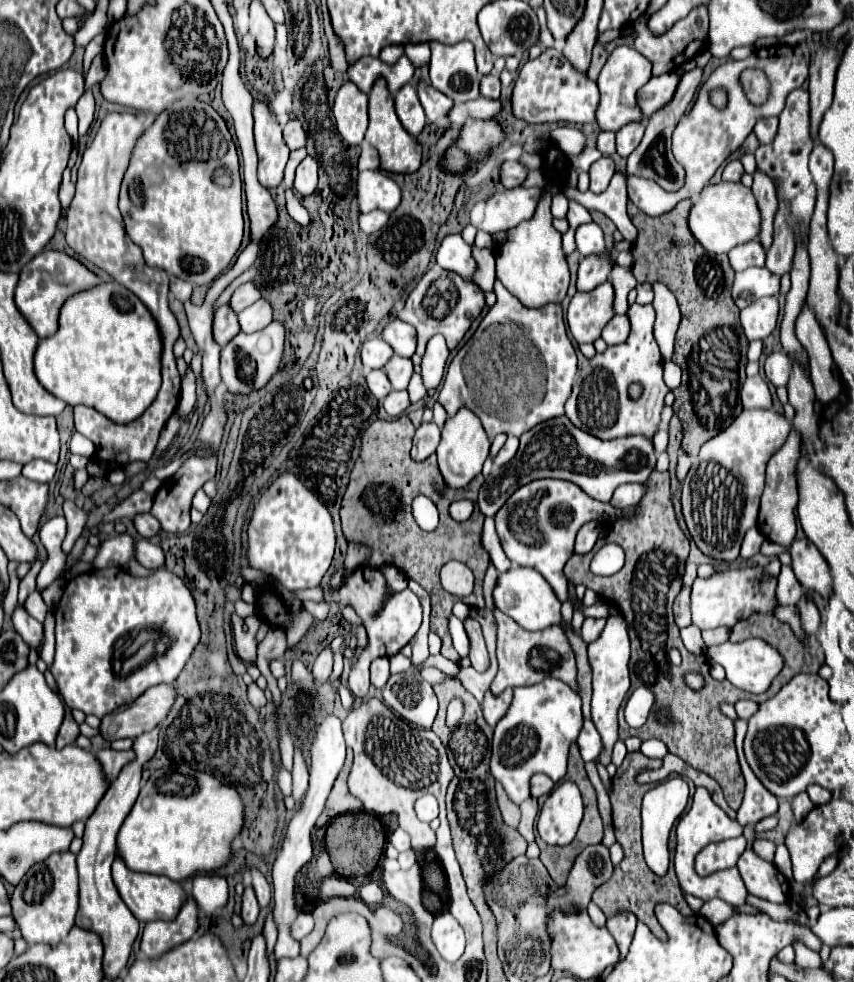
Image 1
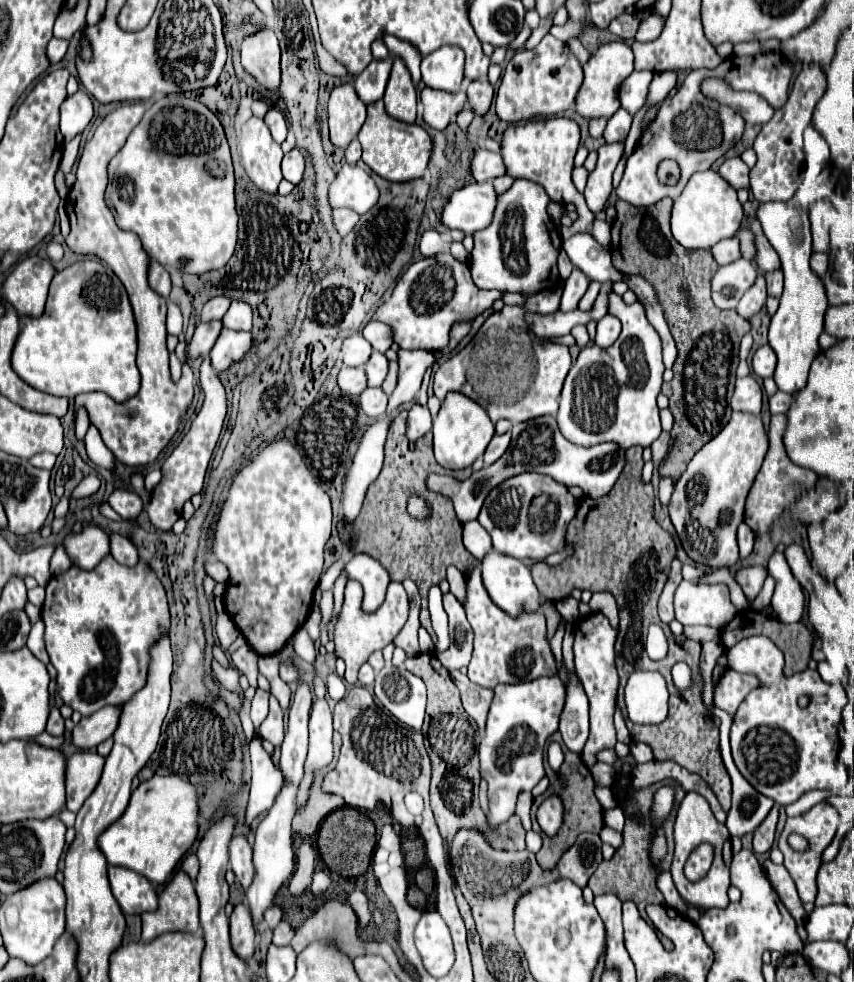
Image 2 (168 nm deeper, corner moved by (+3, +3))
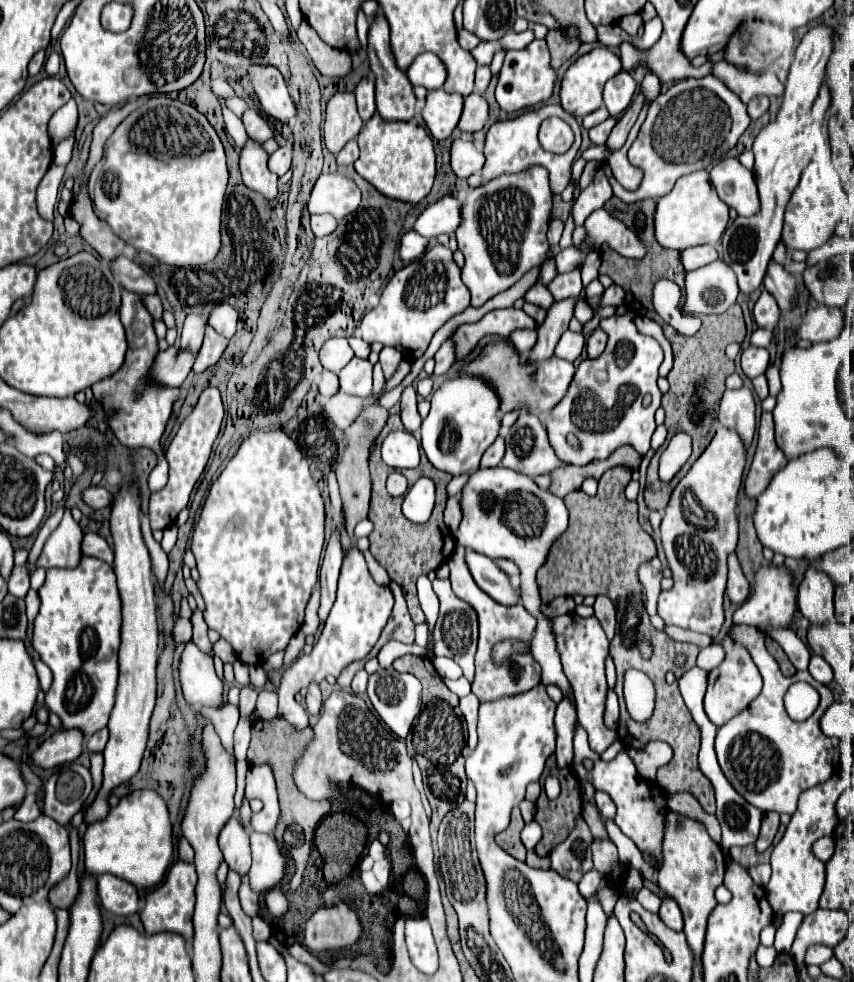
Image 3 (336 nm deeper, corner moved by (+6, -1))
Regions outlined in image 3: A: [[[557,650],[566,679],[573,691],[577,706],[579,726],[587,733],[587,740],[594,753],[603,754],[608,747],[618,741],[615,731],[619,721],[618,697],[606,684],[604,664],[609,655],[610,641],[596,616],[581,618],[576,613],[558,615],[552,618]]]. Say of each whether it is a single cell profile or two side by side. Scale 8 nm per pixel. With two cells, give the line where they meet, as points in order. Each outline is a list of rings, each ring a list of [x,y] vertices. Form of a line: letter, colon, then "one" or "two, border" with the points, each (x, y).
A: two, border (609, 689), (605, 698), (603, 718), (609, 727), (615, 729)

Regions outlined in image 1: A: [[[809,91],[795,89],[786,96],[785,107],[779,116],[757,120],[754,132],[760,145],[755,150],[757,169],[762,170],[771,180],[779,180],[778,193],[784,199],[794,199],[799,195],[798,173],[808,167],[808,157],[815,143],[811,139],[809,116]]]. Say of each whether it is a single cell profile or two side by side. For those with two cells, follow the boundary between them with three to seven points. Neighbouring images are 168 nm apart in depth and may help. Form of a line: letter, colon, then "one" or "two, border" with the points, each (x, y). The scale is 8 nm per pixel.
A: two, border (779, 116), (775, 136), (769, 143), (760, 145)

